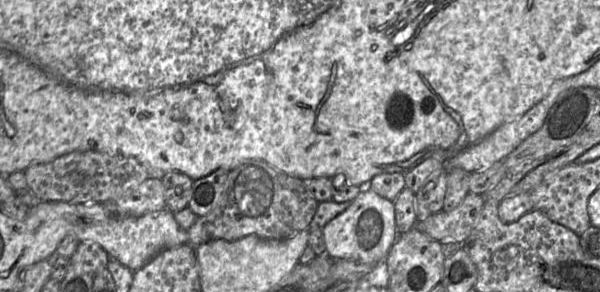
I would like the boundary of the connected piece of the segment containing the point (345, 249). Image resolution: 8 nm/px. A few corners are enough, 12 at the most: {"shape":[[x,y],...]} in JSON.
{"shape":[[372,189],[323,227],[326,254],[378,266],[398,239]]}

